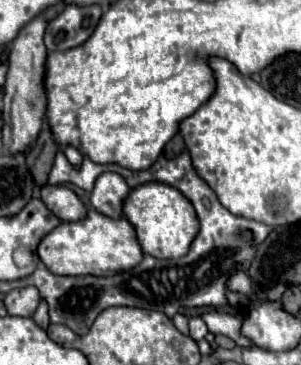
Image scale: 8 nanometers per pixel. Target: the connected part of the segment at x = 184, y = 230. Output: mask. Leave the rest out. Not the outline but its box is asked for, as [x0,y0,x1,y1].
[124,182,200,258]

